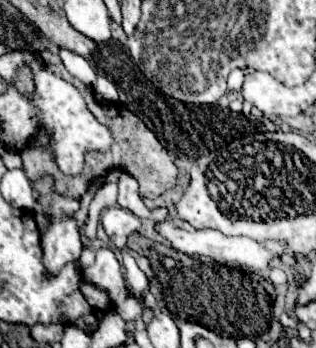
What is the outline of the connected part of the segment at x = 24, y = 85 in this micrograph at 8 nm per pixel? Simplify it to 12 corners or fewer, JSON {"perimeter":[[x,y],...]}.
{"perimeter":[[26,67],[18,71],[18,89],[30,95],[34,89],[32,75]]}

